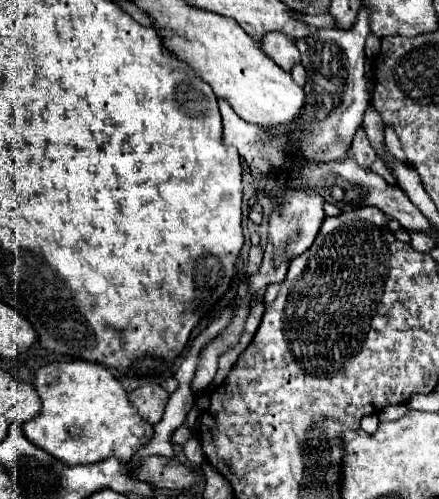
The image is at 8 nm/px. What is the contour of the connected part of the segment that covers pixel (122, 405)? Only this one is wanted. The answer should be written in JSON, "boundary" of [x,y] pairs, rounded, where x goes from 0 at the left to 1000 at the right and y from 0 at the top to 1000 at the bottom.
{"boundary":[[[196,721],[118,725],[82,745],[77,774],[96,802],[96,826],[82,842],[59,846],[50,862],[73,890],[105,902],[109,910],[118,910],[123,918],[155,934],[214,930],[251,914],[264,914],[273,926],[287,930],[305,914],[305,906],[319,894],[328,894],[346,874],[346,854],[333,850],[333,842],[305,822],[282,774],[232,729],[205,729]]]}

